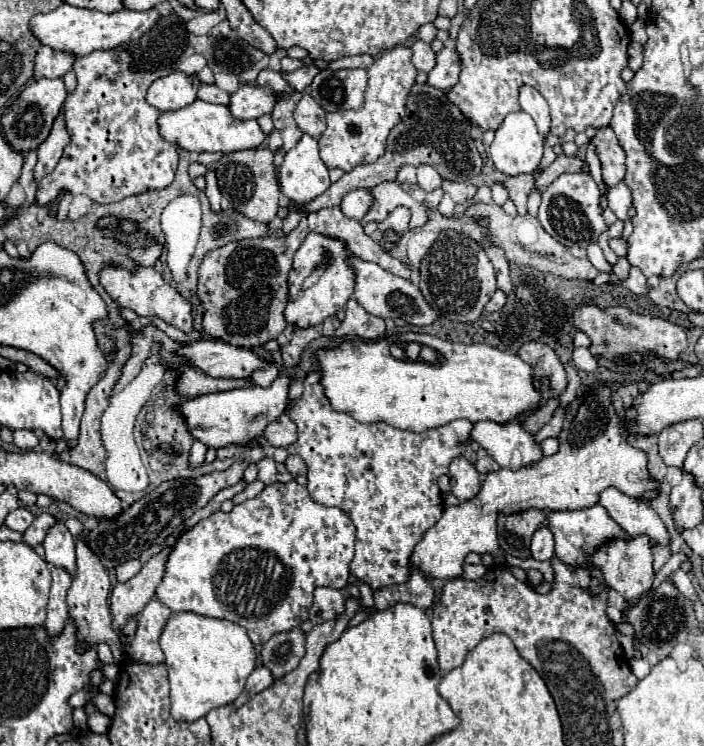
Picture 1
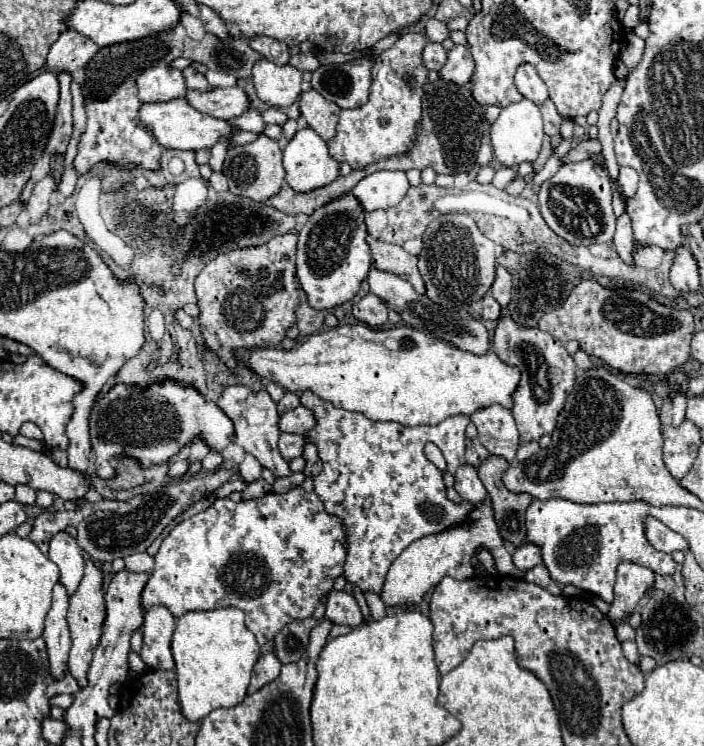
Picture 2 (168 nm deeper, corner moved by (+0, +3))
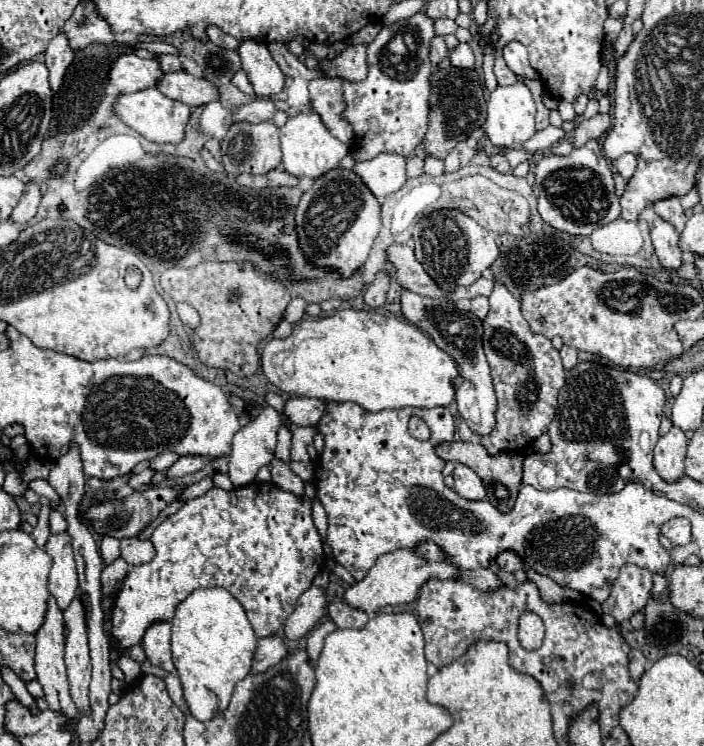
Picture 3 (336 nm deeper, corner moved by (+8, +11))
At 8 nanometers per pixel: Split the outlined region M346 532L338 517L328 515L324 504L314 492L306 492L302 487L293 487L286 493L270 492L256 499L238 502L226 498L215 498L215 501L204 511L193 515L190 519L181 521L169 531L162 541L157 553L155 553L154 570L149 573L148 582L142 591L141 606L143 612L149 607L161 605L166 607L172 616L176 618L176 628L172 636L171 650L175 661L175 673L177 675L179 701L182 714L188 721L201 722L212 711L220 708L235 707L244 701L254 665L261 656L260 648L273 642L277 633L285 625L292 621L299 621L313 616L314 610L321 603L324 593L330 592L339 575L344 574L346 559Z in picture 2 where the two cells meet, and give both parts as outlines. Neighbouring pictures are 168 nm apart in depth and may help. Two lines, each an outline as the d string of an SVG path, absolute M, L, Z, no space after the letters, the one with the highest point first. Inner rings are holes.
M300 486L293 487L293 489L288 490L286 493L270 492L256 499L248 499L248 501L240 500L235 502L230 500L229 497L215 498L215 501L207 509L175 525L162 541L157 553L155 553L154 570L149 573L148 582L146 582L142 591L142 610L146 612L149 607L161 605L166 607L177 620L184 613L188 613L188 611L207 611L209 609L220 609L220 607L237 607L237 609L244 611L245 624L248 630L254 633L257 643L264 646L271 641L273 642L274 637L285 625L292 623L292 621L304 620L307 617L313 616L314 610L321 603L322 595L330 592L334 585L334 580L339 575L344 574L346 559L345 542L346 532L338 517L328 515L318 495L314 492L308 493L304 491Z
M220 607L220 609L209 609L207 611L188 611L188 613L181 615L180 618L177 619L176 628L172 636L171 650L175 661L175 673L177 675L179 701L184 717L186 717L188 721L201 722L202 719L204 719L207 715L210 715L210 713L216 709L235 707L235 705L242 703L247 694L253 667L256 665L258 658L261 656L260 648L261 645L257 643L256 636L254 633L252 633L252 631L248 630L248 627L246 627L245 614L242 609L237 609L237 607Z

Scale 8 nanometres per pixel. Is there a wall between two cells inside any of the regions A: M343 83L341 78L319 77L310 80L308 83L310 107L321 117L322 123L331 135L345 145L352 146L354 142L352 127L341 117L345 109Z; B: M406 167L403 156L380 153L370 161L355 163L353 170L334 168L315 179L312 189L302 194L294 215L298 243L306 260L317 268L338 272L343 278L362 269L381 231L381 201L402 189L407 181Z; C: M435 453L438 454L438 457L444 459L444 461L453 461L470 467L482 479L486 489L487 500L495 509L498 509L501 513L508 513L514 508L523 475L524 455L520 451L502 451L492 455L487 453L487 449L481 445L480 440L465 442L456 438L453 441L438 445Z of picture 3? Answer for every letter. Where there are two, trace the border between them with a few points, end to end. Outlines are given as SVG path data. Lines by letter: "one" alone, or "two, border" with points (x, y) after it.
A: one
B: two, border (353, 169), (361, 182), (380, 201)
C: one

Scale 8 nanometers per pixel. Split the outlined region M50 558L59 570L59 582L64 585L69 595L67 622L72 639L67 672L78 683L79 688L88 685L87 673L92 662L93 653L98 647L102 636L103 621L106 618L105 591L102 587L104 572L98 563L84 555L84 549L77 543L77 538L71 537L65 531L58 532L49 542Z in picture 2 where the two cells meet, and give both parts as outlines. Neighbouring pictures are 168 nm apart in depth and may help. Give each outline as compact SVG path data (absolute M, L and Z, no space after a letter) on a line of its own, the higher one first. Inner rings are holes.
M65 531L58 532L49 542L50 558L59 570L59 582L64 585L69 596L78 590L85 571L84 549L77 543L77 538L71 537Z
M86 558L85 571L82 581L74 595L69 596L67 622L72 639L67 672L78 683L79 688L86 688L88 685L87 673L92 662L93 653L98 647L102 636L103 621L106 618L105 591L102 582L105 574L99 568L98 563Z

